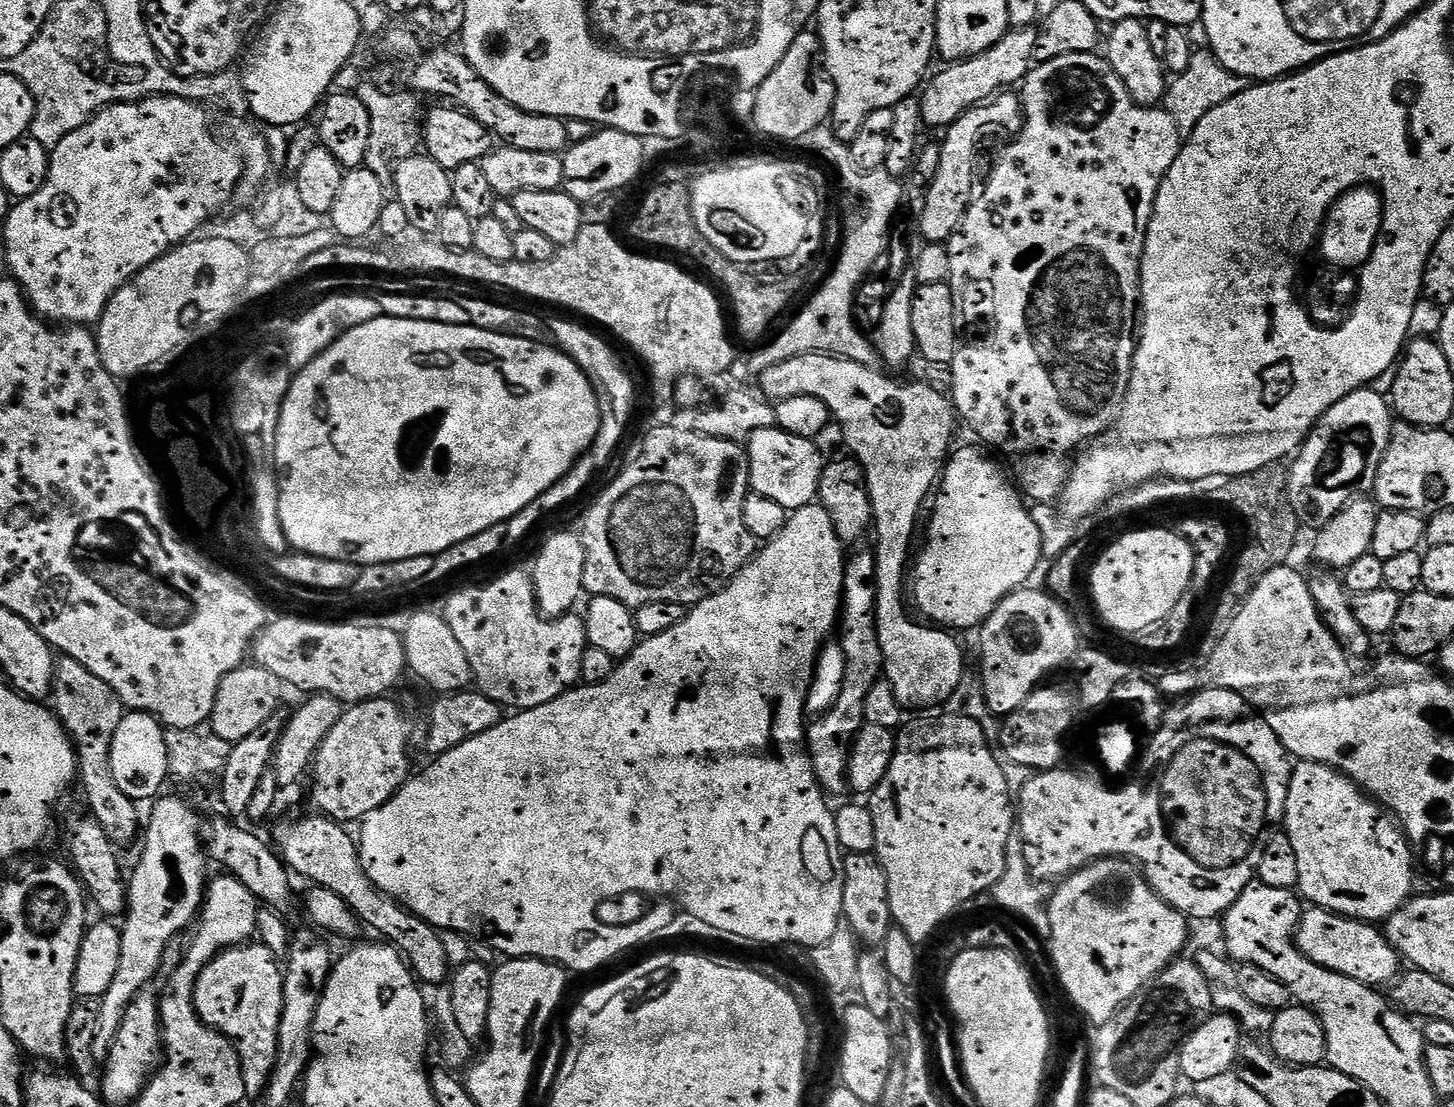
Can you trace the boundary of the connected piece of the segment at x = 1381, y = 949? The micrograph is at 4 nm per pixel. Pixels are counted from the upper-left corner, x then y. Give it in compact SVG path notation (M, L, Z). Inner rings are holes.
M1312 906L1301 915L1300 925L1296 927L1296 945L1303 956L1310 958L1310 962L1354 982L1369 986L1391 985L1401 975L1402 957L1387 935L1376 928L1379 927L1375 923L1338 916L1335 912L1327 912L1325 908Z

